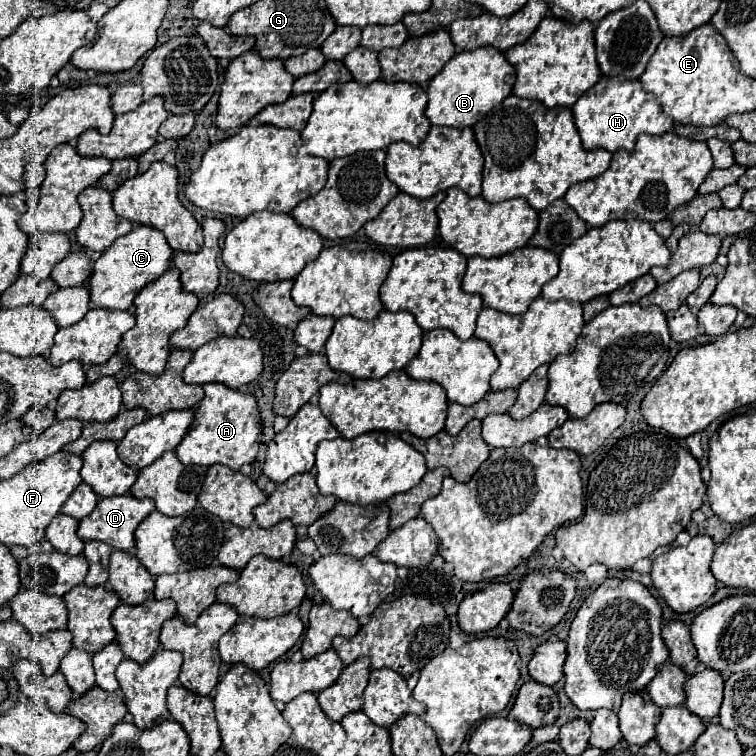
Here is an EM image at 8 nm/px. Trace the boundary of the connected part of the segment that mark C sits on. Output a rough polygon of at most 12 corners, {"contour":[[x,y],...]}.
{"contour":[[135,225],[93,265],[91,303],[129,309],[171,263],[151,225]]}

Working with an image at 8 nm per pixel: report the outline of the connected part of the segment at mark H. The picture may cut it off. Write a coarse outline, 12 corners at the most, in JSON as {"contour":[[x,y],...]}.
{"contour":[[601,77],[573,105],[585,149],[631,153],[673,129],[641,81]]}

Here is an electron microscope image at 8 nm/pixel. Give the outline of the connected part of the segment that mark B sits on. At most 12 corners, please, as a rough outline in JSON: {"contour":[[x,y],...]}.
{"contour":[[499,49],[461,51],[429,81],[433,125],[473,127],[511,95]]}

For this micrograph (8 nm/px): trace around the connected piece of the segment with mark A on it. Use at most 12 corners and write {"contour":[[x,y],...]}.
{"contour":[[217,383],[189,433],[179,461],[253,463],[261,437],[255,397]]}

